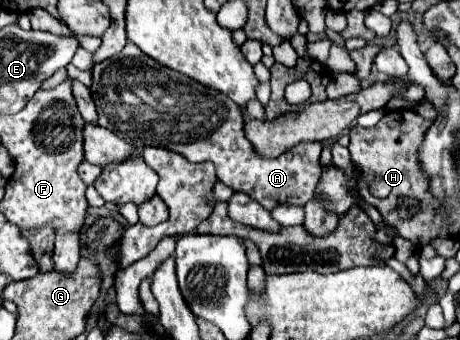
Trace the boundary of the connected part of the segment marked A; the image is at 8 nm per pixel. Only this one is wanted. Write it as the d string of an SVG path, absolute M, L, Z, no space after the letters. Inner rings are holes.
M131 42L117 56L93 66L93 84L89 90L97 108L99 126L115 132L121 140L133 144L135 148L159 146L183 154L189 162L211 160L223 184L227 184L229 188L235 186L235 190L255 198L268 211L271 211L273 206L282 204L305 206L305 202L309 202L311 196L315 194L317 180L321 178L321 166L319 166L321 142L311 142L311 144L301 142L291 150L287 150L285 154L281 154L279 158L259 158L243 134L243 114L235 102L231 102L221 92L205 88L195 80L157 64ZM113 92L119 96L117 104L113 104Z

